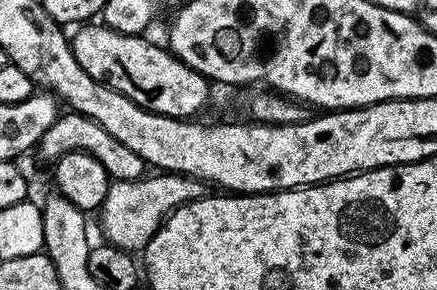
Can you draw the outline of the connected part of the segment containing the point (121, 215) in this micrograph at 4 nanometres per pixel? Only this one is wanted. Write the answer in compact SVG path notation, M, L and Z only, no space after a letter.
M144 174L137 180L112 180L101 209L103 232L106 243L128 250L146 249L147 243L157 234L163 221L191 200L202 200L205 195L204 181L193 176L178 174Z

